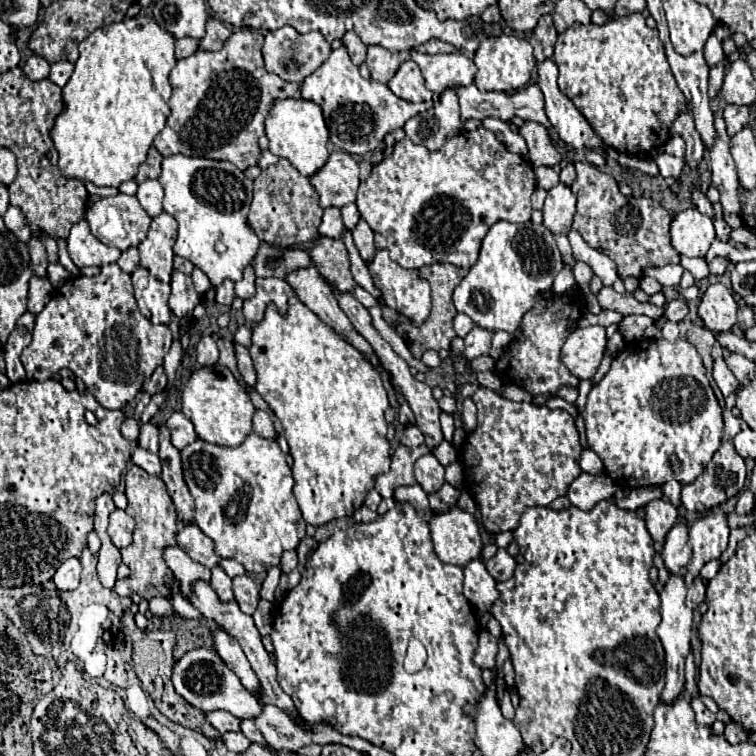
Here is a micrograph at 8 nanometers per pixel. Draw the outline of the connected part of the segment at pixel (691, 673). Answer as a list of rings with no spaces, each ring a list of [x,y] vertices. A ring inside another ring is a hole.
[[[693,653],[690,654],[686,658],[685,663],[685,684],[686,692],[690,694],[690,696],[698,696],[698,684],[696,682],[696,672],[697,668],[694,663]]]

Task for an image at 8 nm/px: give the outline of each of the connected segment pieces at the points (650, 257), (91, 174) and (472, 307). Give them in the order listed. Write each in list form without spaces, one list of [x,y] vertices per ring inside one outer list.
[[[574,162],[574,166],[576,182],[570,188],[578,198],[578,208],[572,228],[578,230],[592,248],[602,248],[602,252],[616,262],[620,276],[640,276],[640,270],[646,266],[680,262],[680,254],[670,244],[670,216],[658,202],[638,198],[638,204],[632,210],[628,198],[618,190],[612,176],[600,172],[588,162]]]
[[[134,16],[94,30],[80,42],[78,48],[80,58],[76,60],[74,74],[62,88],[64,112],[56,118],[52,130],[52,140],[60,156],[58,166],[66,178],[90,180],[96,186],[118,188],[122,182],[136,176],[138,166],[146,160],[156,134],[164,128],[170,116],[168,100],[172,96],[172,86],[168,76],[176,66],[174,36],[170,36],[170,32],[160,28],[148,16]]]
[[[500,220],[484,236],[478,262],[454,290],[454,306],[486,330],[514,334],[520,328],[522,316],[552,288],[560,270],[562,254],[558,252],[552,232],[544,224],[510,224]]]

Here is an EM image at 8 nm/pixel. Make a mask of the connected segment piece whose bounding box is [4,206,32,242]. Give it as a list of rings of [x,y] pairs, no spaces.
[[[8,206],[8,212],[4,214],[4,224],[22,240],[22,242],[28,242],[32,232],[30,232],[30,226],[26,224],[26,218],[22,216],[22,210],[20,208],[14,208],[14,206]]]

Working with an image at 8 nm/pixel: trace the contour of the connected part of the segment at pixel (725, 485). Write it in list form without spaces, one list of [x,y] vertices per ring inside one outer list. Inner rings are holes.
[[[722,442],[722,446],[718,448],[718,452],[714,454],[714,458],[710,460],[710,464],[704,468],[704,472],[692,482],[682,486],[682,494],[680,494],[680,502],[688,512],[708,512],[714,506],[726,502],[730,496],[738,494],[742,490],[746,480],[746,464],[744,458],[734,450],[732,442]]]

